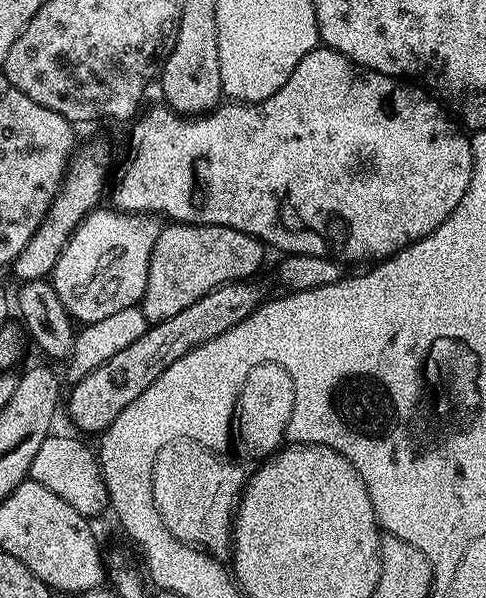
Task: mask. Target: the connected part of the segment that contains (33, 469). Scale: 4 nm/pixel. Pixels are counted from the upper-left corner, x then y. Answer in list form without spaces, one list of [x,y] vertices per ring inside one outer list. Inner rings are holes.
[[[49,434],[40,444],[38,452],[31,463],[29,478],[44,488],[63,497],[68,505],[89,519],[109,510],[110,498],[104,485],[102,468],[98,463],[95,450],[82,441],[68,435]]]

